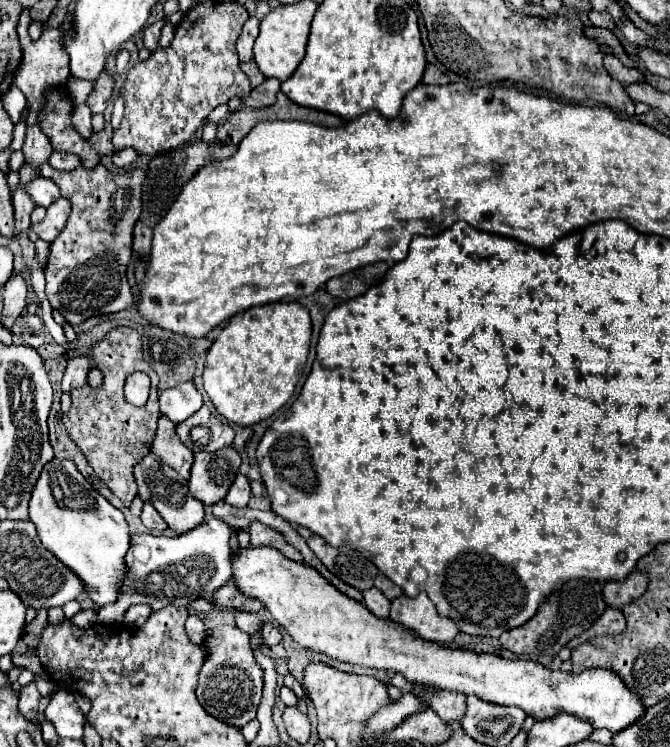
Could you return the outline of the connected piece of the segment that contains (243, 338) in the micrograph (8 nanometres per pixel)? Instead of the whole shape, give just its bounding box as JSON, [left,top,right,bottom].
[204,302,312,426]

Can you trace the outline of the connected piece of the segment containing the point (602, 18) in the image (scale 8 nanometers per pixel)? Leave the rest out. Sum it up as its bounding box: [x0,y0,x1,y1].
[588,10,616,30]

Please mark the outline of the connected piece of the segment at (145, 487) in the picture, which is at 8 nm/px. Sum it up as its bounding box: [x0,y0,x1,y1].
[134,452,206,534]

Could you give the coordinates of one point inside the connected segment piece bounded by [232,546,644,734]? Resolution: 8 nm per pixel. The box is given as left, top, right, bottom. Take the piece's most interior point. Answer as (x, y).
(317, 615)

